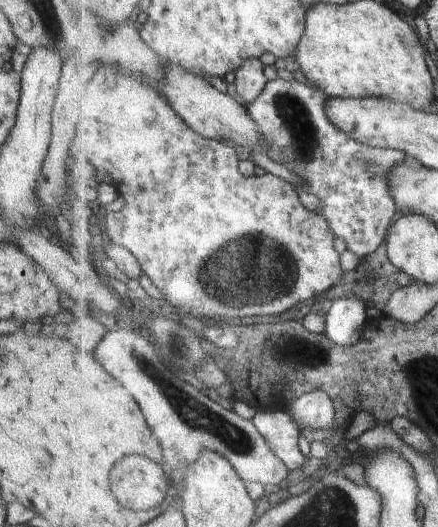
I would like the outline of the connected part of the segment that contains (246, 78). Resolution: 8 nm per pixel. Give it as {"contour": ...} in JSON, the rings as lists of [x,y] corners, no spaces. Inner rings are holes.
{"contour":[[[259,58],[248,60],[237,70],[236,86],[240,96],[250,106],[263,94],[269,78],[265,74],[265,64]]]}

